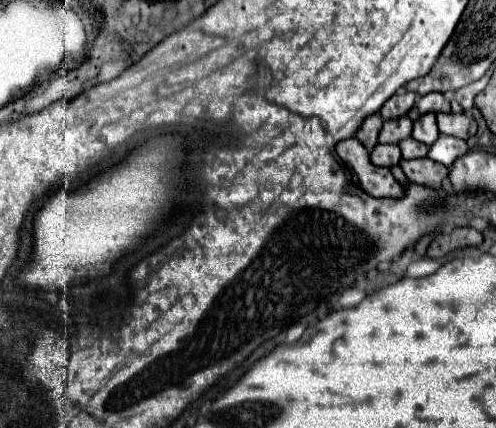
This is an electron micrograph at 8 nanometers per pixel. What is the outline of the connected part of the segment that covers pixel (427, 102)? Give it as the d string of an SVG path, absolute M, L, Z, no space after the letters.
M429 93L425 97L419 97L417 99L417 109L419 109L419 115L423 113L449 113L451 111L451 105L449 101L445 99L443 93Z

